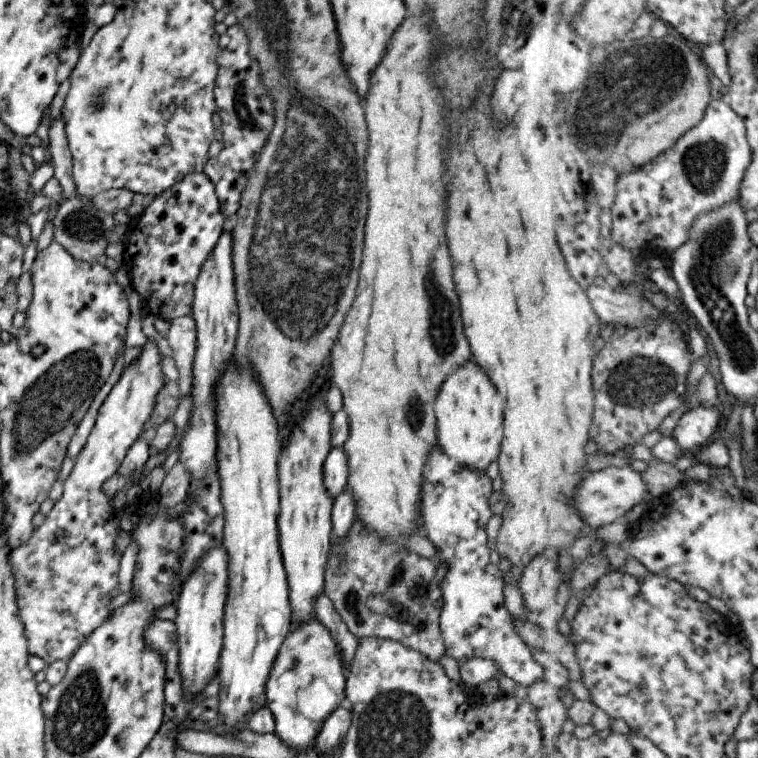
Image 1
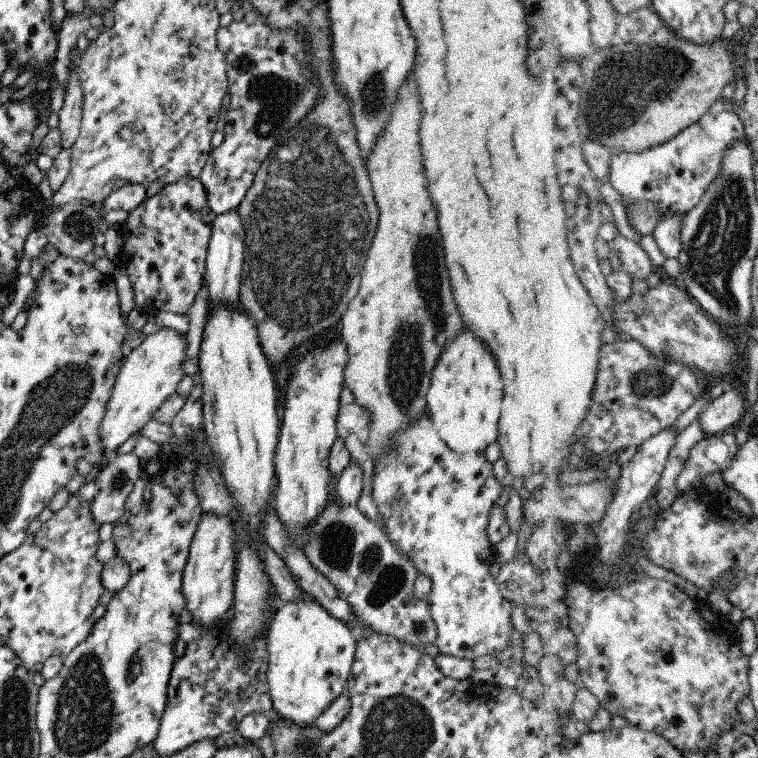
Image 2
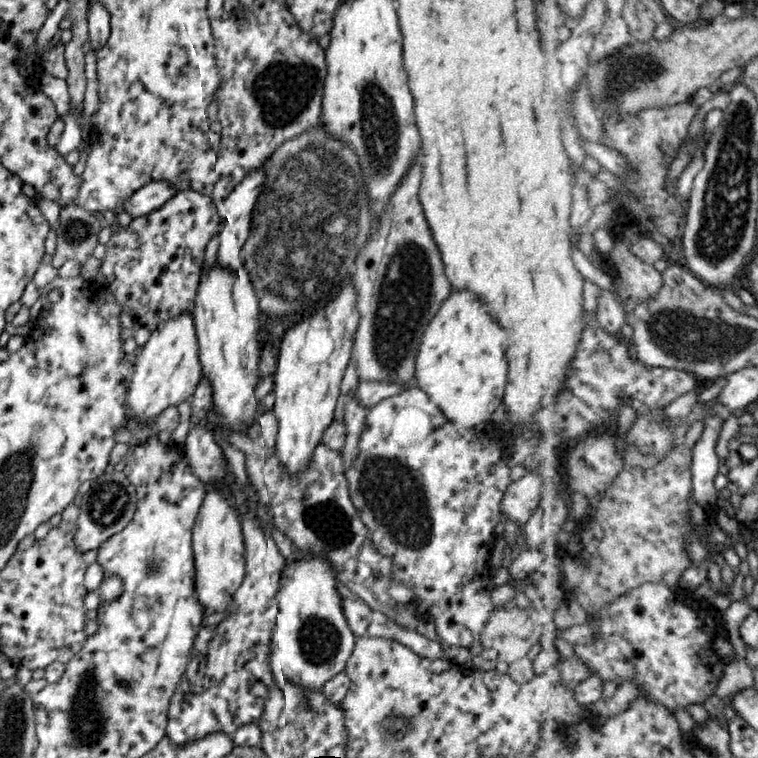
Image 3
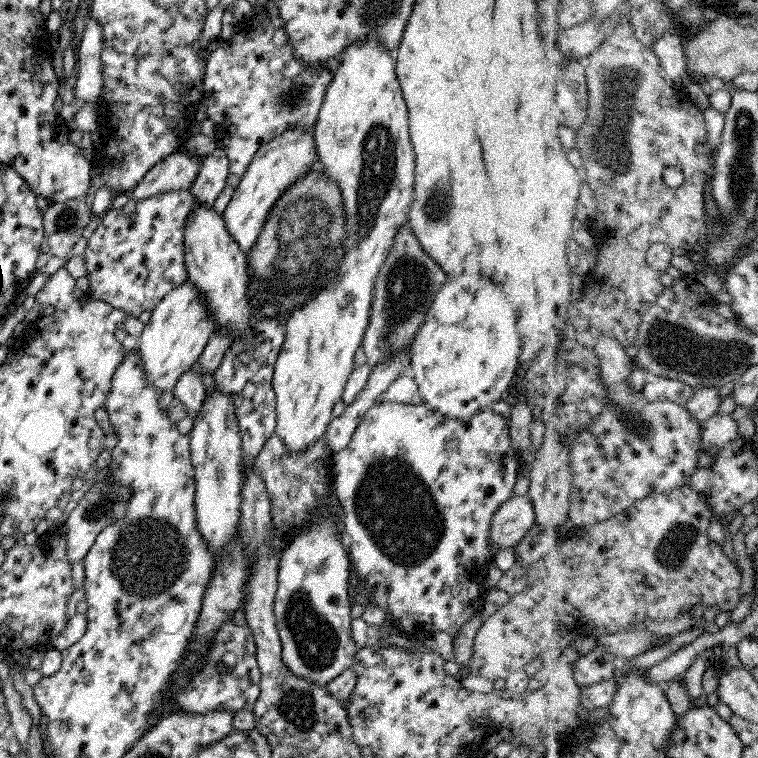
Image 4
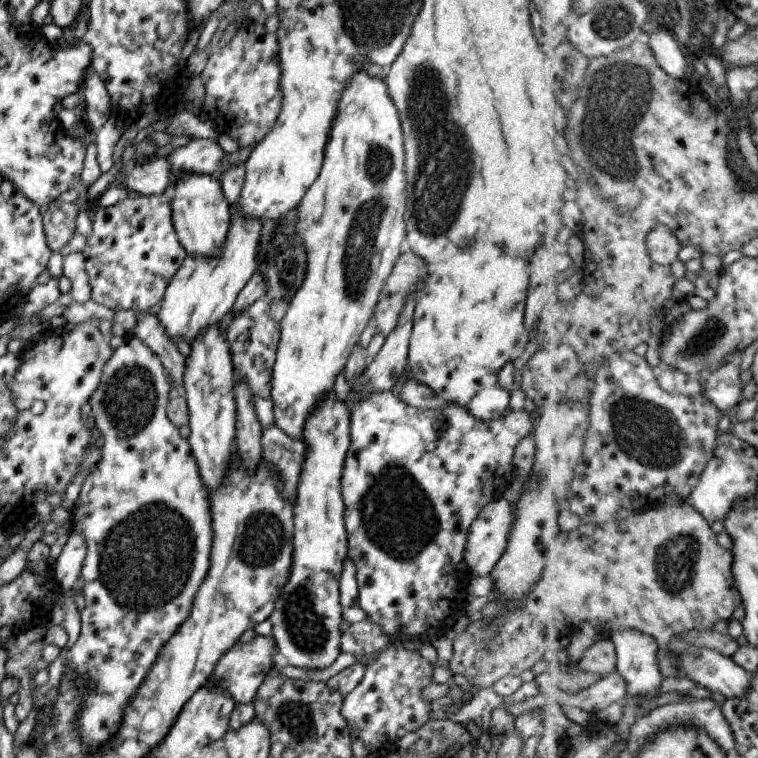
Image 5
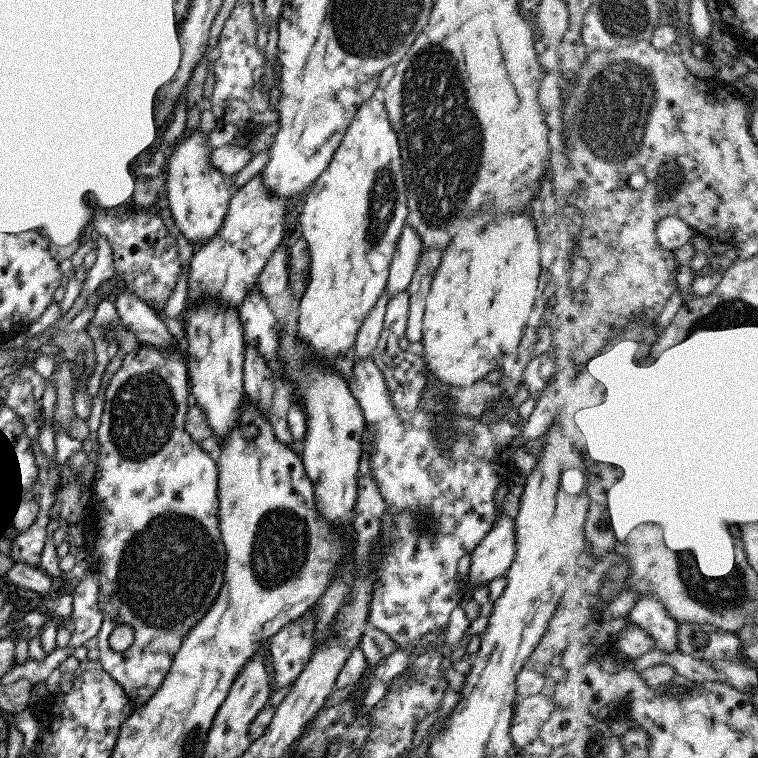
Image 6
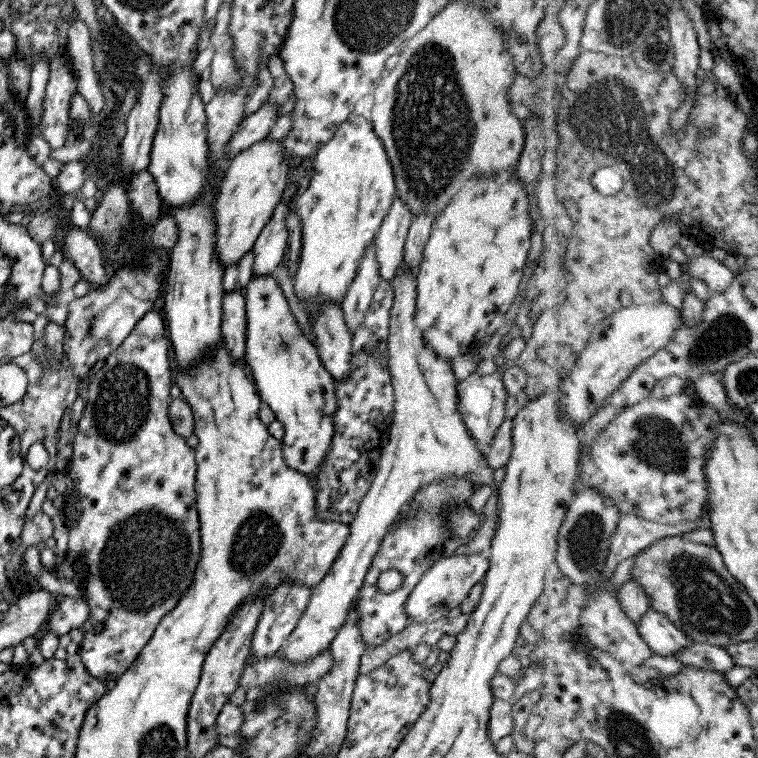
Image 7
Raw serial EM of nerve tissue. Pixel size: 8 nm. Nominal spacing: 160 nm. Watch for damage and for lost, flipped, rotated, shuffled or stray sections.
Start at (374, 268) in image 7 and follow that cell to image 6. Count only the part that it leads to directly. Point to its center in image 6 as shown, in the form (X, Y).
(368, 333)

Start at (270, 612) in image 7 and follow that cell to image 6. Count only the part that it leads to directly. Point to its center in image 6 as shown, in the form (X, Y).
(291, 648)

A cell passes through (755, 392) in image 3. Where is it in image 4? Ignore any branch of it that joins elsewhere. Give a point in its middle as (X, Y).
(748, 390)

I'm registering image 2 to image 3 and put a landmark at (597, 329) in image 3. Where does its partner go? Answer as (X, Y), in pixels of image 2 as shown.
(599, 339)

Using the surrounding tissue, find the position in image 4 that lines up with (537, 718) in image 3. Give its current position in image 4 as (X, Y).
(539, 728)

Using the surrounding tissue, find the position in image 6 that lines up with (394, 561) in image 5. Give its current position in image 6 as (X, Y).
(416, 563)

